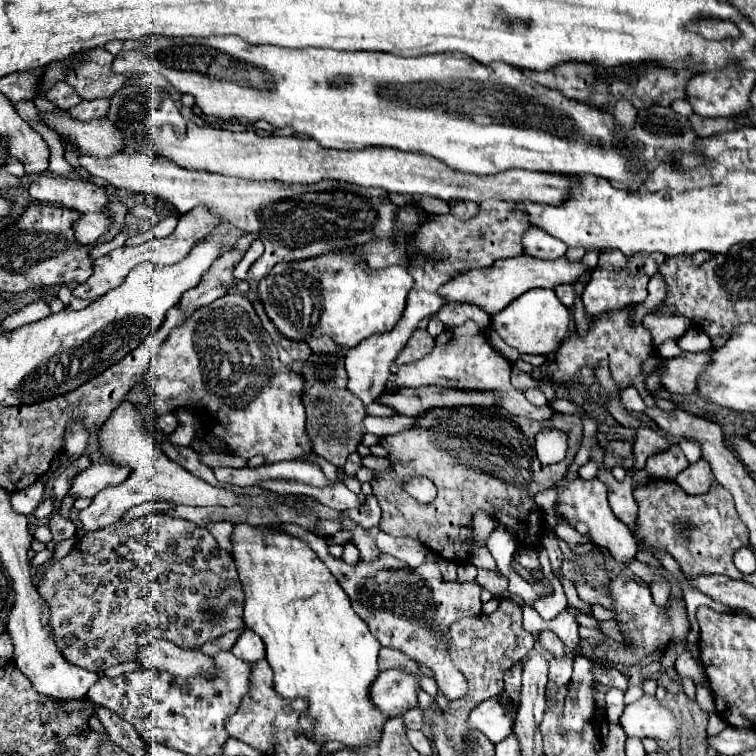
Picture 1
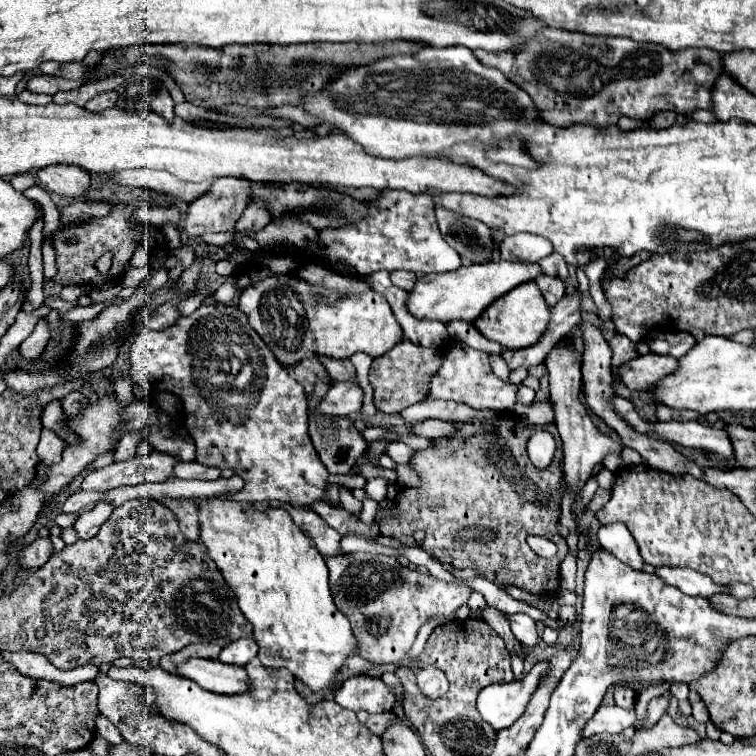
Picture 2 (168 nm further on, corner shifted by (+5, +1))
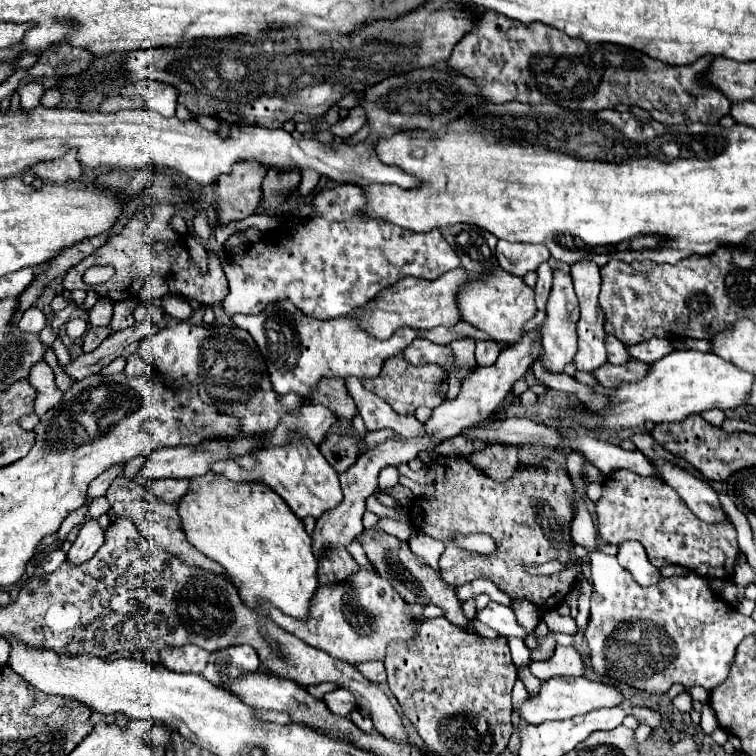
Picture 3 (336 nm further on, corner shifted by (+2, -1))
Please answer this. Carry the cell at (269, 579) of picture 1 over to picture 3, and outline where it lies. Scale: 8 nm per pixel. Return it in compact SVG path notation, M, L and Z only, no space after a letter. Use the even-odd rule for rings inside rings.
M206 473L202 477L192 477L188 493L178 503L178 517L180 527L186 533L186 539L204 555L220 563L228 575L234 587L238 589L242 601L256 609L260 615L266 615L256 599L266 599L280 611L284 611L290 617L304 619L310 597L318 587L318 561L312 555L310 547L310 535L306 533L302 521L292 513L292 509L282 501L278 493L274 493L264 483L234 483L218 473Z

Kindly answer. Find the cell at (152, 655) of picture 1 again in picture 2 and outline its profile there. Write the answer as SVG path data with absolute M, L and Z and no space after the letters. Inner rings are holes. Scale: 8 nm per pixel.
M187 659L175 667L175 673L187 679L193 679L199 687L213 691L213 693L241 693L249 685L249 677L245 667L239 665L225 665L213 659Z

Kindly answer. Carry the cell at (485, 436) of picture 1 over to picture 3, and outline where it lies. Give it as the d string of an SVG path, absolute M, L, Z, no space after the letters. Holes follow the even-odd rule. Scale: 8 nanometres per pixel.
M439 456L435 459L435 494L432 499L420 499L412 507L412 525L422 533L442 541L446 545L444 565L440 565L440 575L450 585L464 585L472 579L490 579L498 589L508 593L512 599L526 599L540 609L554 609L566 599L566 595L576 587L578 571L566 569L566 573L556 573L548 577L530 577L524 571L524 563L546 563L558 559L560 563L572 561L582 567L580 559L570 553L576 545L570 535L574 519L574 487L568 475L554 463L546 469L524 469L506 483L500 485L476 469L466 457L460 461ZM486 533L496 541L496 551L490 555L470 553L458 549L452 539L458 535Z

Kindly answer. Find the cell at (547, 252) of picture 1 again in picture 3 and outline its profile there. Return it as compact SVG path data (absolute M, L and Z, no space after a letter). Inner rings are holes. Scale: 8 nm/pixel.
M498 241L496 259L504 271L524 277L526 273L536 271L540 263L548 261L550 253L548 249L544 249L544 245L520 245L520 243Z

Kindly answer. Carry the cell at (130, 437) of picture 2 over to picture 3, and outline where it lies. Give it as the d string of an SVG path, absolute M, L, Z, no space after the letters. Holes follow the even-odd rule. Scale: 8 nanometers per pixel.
M114 465L114 467L110 467L108 471L104 471L100 477L96 477L96 479L90 483L90 487L88 487L88 497L86 497L86 505L90 505L90 503L92 503L94 499L98 499L98 497L104 497L106 489L110 487L110 481L112 481L114 477L122 475L122 467L124 467L124 465Z

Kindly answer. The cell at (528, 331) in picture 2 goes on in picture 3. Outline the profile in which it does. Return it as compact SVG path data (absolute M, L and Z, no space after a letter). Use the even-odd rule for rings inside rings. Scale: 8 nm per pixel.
M496 269L492 273L484 273L478 279L472 279L456 293L456 303L460 309L460 319L470 323L472 327L488 333L496 341L516 343L522 335L522 327L528 319L534 317L534 291L516 275L506 273L504 269Z

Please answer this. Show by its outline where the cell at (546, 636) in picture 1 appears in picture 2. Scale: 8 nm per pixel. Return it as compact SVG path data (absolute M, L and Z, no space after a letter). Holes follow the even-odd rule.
M515 613L515 615L509 615L509 619L511 619L511 631L521 645L525 645L525 647L539 645L537 627L535 627L535 621L529 615Z

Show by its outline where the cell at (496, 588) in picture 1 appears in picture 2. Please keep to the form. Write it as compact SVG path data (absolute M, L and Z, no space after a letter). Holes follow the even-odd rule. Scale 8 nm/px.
M487 605L487 607L481 611L481 617L483 617L483 619L485 619L485 621L487 621L487 623L505 639L509 651L517 651L519 655L525 655L523 649L521 649L521 645L515 641L515 637L513 637L513 633L511 633L511 627L509 627L509 623L507 623L509 617L507 617L505 611Z

